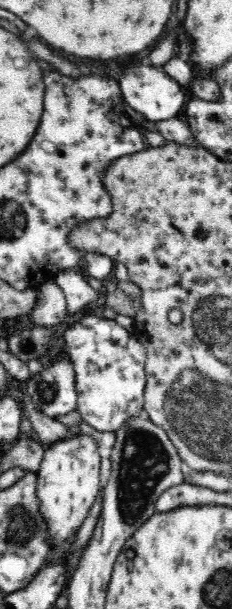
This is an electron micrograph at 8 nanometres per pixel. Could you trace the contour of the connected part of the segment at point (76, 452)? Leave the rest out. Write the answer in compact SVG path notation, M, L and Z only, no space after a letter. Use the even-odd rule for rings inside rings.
M80 430L74 431L74 434L69 435L69 438L64 438L60 441L55 441L53 444L47 444L48 447L44 449L44 455L43 459L40 463L40 467L37 471L38 475L38 482L37 482L37 497L40 501L40 508L39 511L42 513L42 516L44 519L47 520L48 523L48 535L50 535L50 545L57 545L59 541L63 541L63 539L67 539L73 531L77 531L79 527L81 527L81 523L85 521L85 518L87 517L89 513L89 509L91 509L91 505L95 503L95 499L97 499L97 495L99 495L99 492L102 491L101 483L99 483L99 477L101 477L101 473L99 472L99 467L101 467L101 458L102 455L105 453L101 450L101 448L96 443L96 440L94 437L92 437L90 434L82 433Z

